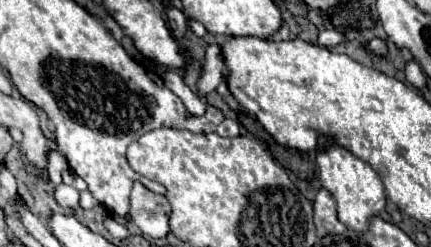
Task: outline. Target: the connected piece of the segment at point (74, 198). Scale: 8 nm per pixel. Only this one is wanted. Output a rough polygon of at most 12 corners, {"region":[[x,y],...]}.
{"region":[[69,184],[55,188],[55,200],[63,208],[79,210],[79,192]]}

